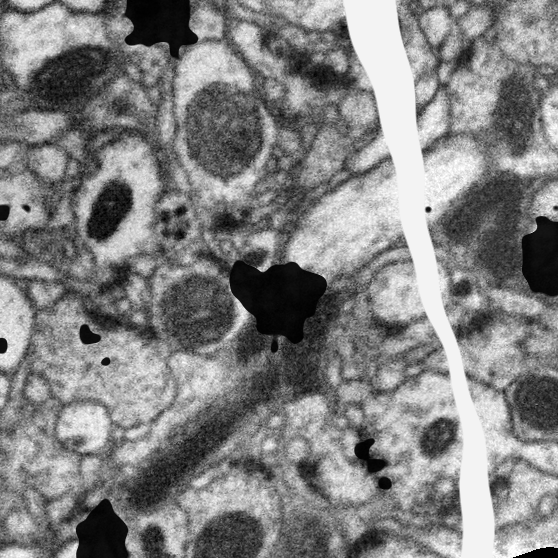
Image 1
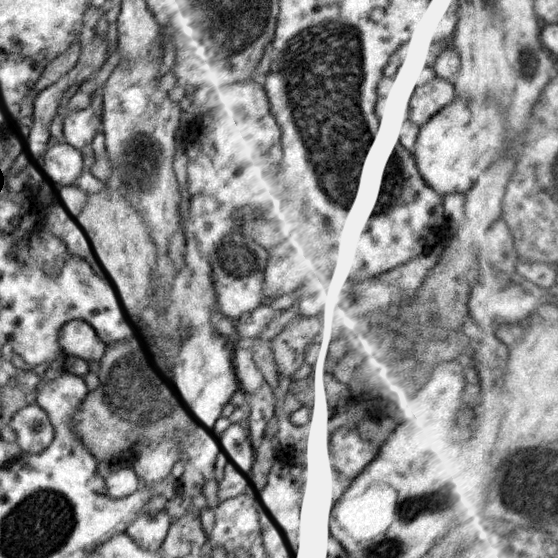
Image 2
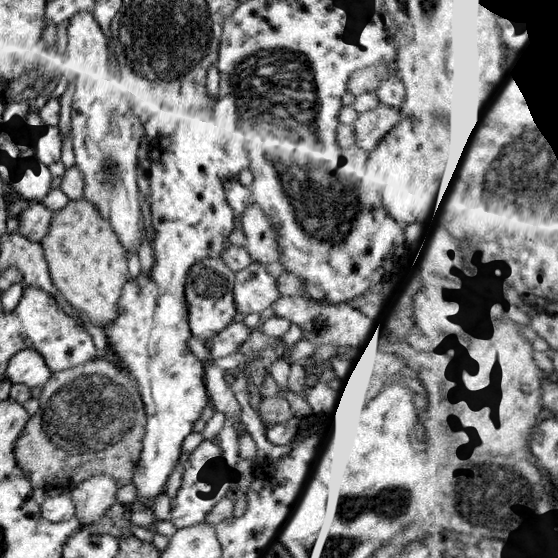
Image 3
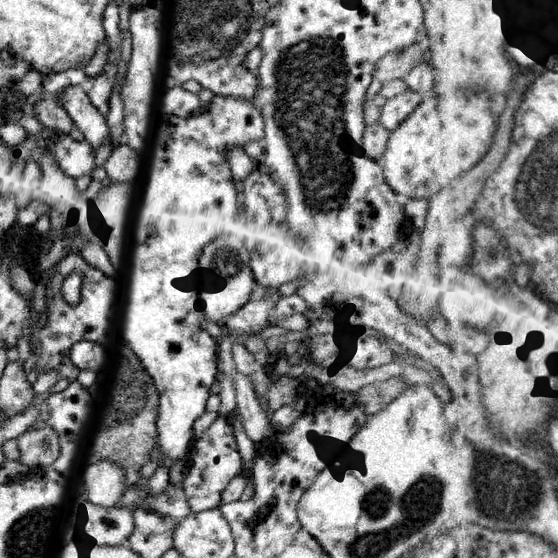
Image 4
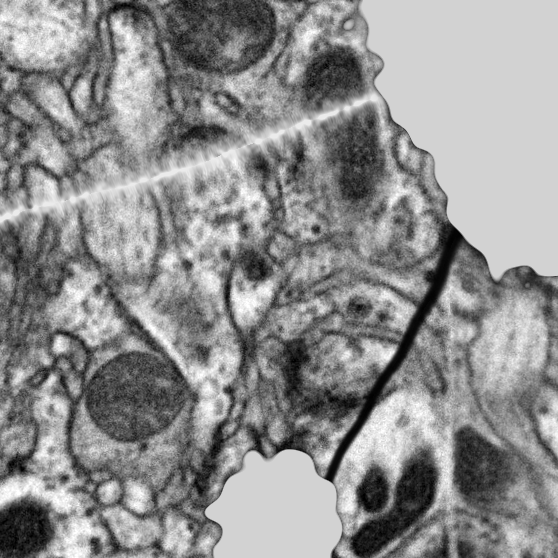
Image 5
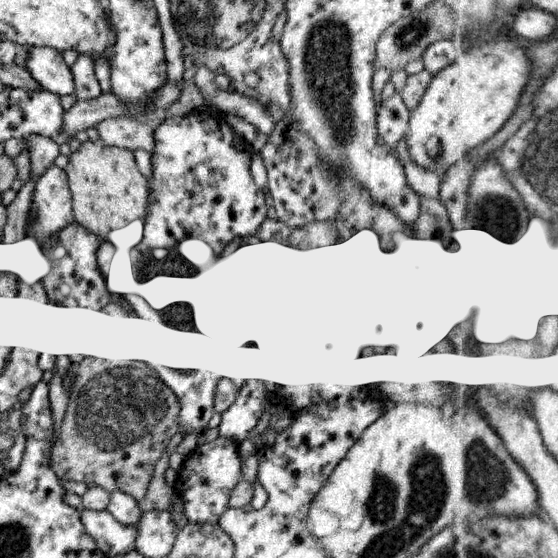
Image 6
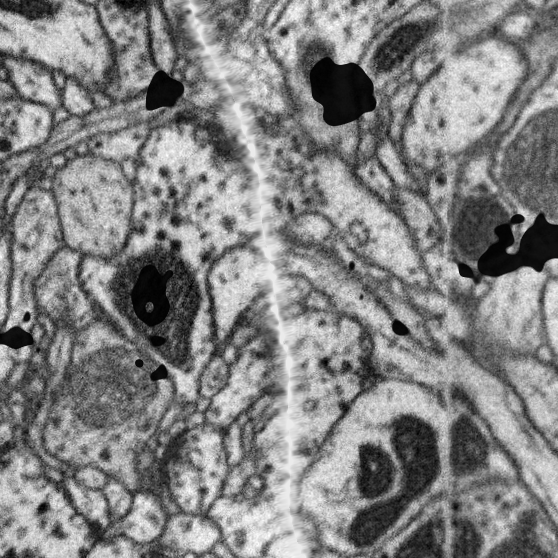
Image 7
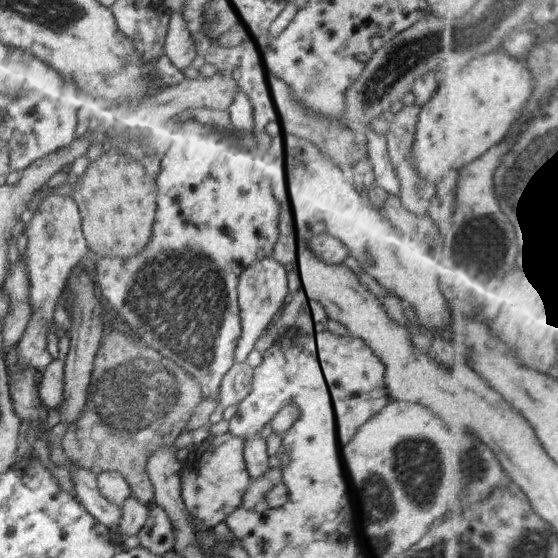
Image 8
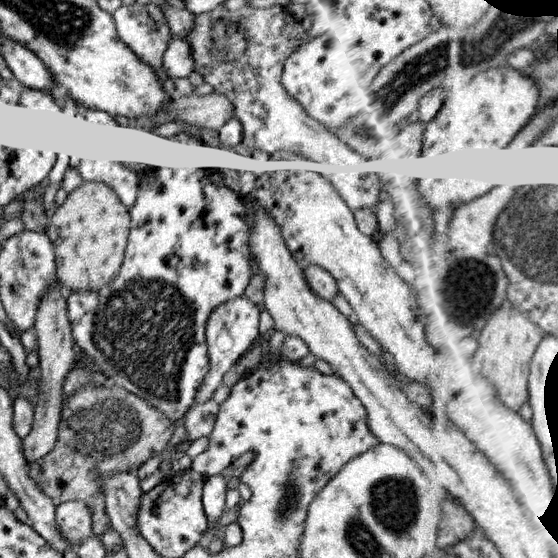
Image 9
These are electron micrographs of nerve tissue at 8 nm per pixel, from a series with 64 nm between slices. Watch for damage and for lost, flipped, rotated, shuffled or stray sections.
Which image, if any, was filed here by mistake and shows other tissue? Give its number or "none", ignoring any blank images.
1

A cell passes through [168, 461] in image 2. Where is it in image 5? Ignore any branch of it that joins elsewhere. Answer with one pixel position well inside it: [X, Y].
[138, 496]

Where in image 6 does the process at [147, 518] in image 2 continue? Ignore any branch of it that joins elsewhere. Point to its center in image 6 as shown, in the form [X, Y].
[114, 540]

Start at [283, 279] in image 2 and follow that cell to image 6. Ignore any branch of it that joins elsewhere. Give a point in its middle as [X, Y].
[313, 242]

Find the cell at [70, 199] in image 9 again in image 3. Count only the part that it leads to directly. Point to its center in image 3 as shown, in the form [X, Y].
[87, 262]

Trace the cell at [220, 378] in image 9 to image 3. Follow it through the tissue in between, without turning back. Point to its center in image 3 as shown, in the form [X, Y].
[210, 297]

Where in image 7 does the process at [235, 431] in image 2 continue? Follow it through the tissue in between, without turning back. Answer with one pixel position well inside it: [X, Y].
[194, 469]

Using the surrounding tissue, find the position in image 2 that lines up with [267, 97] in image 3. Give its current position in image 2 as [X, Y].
[317, 73]

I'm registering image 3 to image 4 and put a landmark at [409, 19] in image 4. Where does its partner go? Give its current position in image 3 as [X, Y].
[377, 34]

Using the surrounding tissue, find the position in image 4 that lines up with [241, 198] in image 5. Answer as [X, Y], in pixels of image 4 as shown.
[204, 192]

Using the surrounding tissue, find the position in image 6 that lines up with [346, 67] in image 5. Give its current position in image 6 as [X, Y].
[340, 29]

